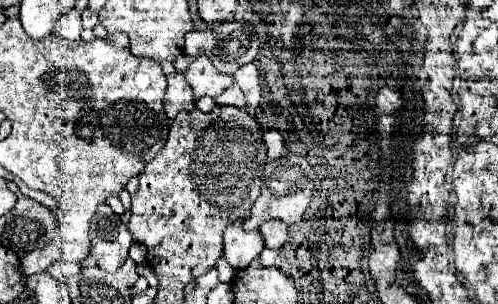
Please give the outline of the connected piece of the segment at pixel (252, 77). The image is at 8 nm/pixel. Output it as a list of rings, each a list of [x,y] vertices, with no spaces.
[[[249,62],[245,66],[241,66],[237,72],[235,72],[235,80],[239,84],[239,88],[243,90],[243,94],[247,96],[247,110],[253,114],[255,108],[259,106],[261,102],[261,96],[263,96],[263,86],[261,86],[261,70],[257,64]]]

